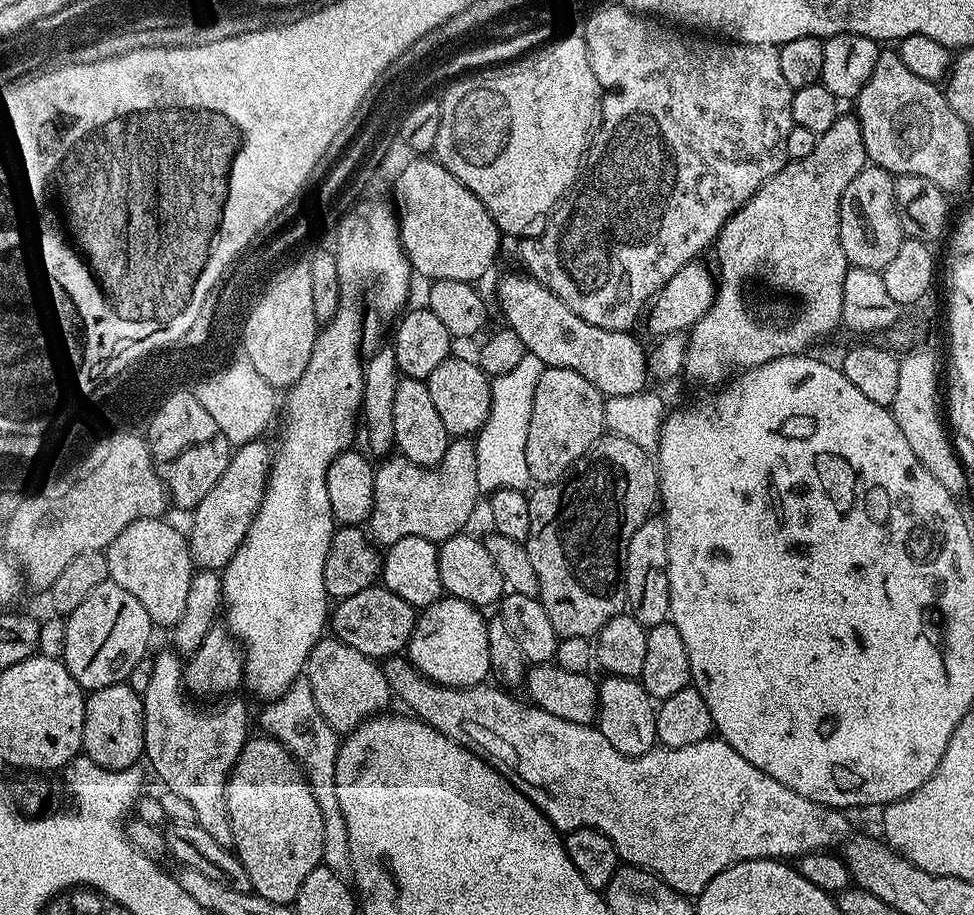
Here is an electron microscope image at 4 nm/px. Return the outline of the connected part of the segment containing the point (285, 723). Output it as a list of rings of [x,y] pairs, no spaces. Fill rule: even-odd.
[[[307,678],[295,680],[277,700],[267,701],[260,712],[260,724],[265,733],[283,744],[284,748],[296,759],[304,769],[304,777],[308,780],[310,790],[314,790],[314,798],[318,801],[318,810],[322,810],[322,854],[323,867],[341,874],[352,867],[350,862],[350,846],[346,834],[346,818],[338,806],[336,785],[336,755],[340,752],[341,737],[322,718],[318,710],[318,702],[314,702],[314,690],[310,690]]]

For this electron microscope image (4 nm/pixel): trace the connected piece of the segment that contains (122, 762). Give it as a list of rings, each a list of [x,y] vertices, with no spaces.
[[[127,682],[89,691],[84,702],[83,751],[98,766],[115,772],[133,767],[136,759],[144,756],[144,701],[141,693],[134,691]]]

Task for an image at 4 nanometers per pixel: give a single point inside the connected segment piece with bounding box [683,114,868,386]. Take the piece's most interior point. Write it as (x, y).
(782, 269)

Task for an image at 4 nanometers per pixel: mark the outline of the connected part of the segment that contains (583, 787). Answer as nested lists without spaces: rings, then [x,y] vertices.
[[[392,658],[387,661],[383,665],[384,674],[388,679],[388,686],[392,689],[395,699],[398,701],[401,700],[402,703],[405,704],[405,709],[411,710],[419,719],[423,720],[424,723],[428,724],[434,730],[438,730],[442,733],[443,736],[450,737],[454,742],[458,742],[462,745],[463,748],[469,748],[473,754],[476,756],[482,757],[486,761],[487,764],[490,766],[494,766],[494,770],[498,770],[500,773],[503,774],[507,780],[519,790],[523,794],[523,796],[528,799],[531,804],[534,805],[536,809],[543,816],[548,819],[549,822],[556,827],[561,833],[567,834],[573,832],[574,830],[578,830],[579,828],[596,828],[602,834],[606,834],[610,838],[610,842],[614,842],[614,850],[616,851],[617,857],[625,865],[631,866],[633,868],[644,868],[647,872],[654,873],[657,878],[659,878],[662,882],[666,882],[669,886],[673,888],[674,891],[680,892],[682,895],[687,896],[689,898],[695,898],[700,895],[702,890],[706,890],[706,886],[708,885],[711,880],[718,874],[722,874],[722,870],[726,870],[732,864],[739,864],[741,860],[758,860],[761,858],[792,858],[788,856],[793,856],[793,858],[799,858],[804,855],[805,852],[819,852],[821,850],[828,850],[831,849],[833,846],[839,845],[841,841],[845,839],[849,835],[850,829],[848,829],[848,820],[843,811],[837,810],[835,808],[826,808],[823,804],[815,804],[813,800],[807,800],[806,798],[802,798],[799,796],[794,790],[790,790],[786,786],[782,786],[782,782],[778,782],[774,778],[770,778],[765,774],[762,770],[758,770],[756,767],[753,766],[750,762],[746,762],[746,758],[742,758],[742,754],[738,754],[728,743],[724,740],[719,738],[709,738],[703,740],[702,742],[694,742],[694,746],[678,746],[677,748],[665,748],[663,746],[657,746],[651,748],[646,754],[642,754],[641,756],[627,756],[626,754],[618,754],[618,750],[614,750],[614,746],[610,746],[610,738],[606,738],[606,734],[602,734],[599,730],[599,727],[593,726],[592,724],[579,724],[578,722],[566,722],[566,718],[554,718],[554,714],[546,714],[546,710],[542,710],[541,708],[536,707],[535,704],[528,702],[525,703],[523,699],[515,700],[515,695],[509,694],[507,691],[501,690],[499,687],[491,686],[492,688],[488,688],[489,685],[487,683],[477,684],[474,688],[448,688],[445,684],[435,684],[433,680],[428,680],[425,676],[422,675],[419,670],[417,670],[412,664],[409,664],[407,659],[404,658]]]

